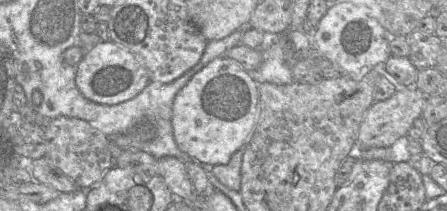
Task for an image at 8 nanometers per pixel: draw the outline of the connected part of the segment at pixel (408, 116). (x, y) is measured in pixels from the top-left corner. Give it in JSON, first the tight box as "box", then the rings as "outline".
{"box":[357,86,427,148],"outline":[[[400,86],[388,99],[373,102],[366,112],[359,128],[357,144],[361,148],[389,147],[400,137],[407,135],[413,121],[419,118],[425,108],[427,96],[415,86]]]}

